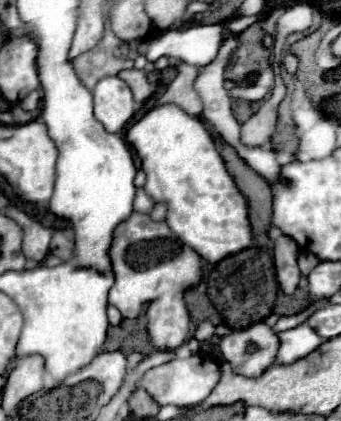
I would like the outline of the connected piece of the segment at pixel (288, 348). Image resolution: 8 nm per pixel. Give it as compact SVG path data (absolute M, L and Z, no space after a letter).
M300 325L288 331L278 333L280 337L280 351L278 351L278 361L282 361L284 365L292 365L294 361L306 357L306 353L312 353L314 349L318 349L318 345L322 345L322 337L318 337L318 333L314 333L314 329L310 329L310 325Z

